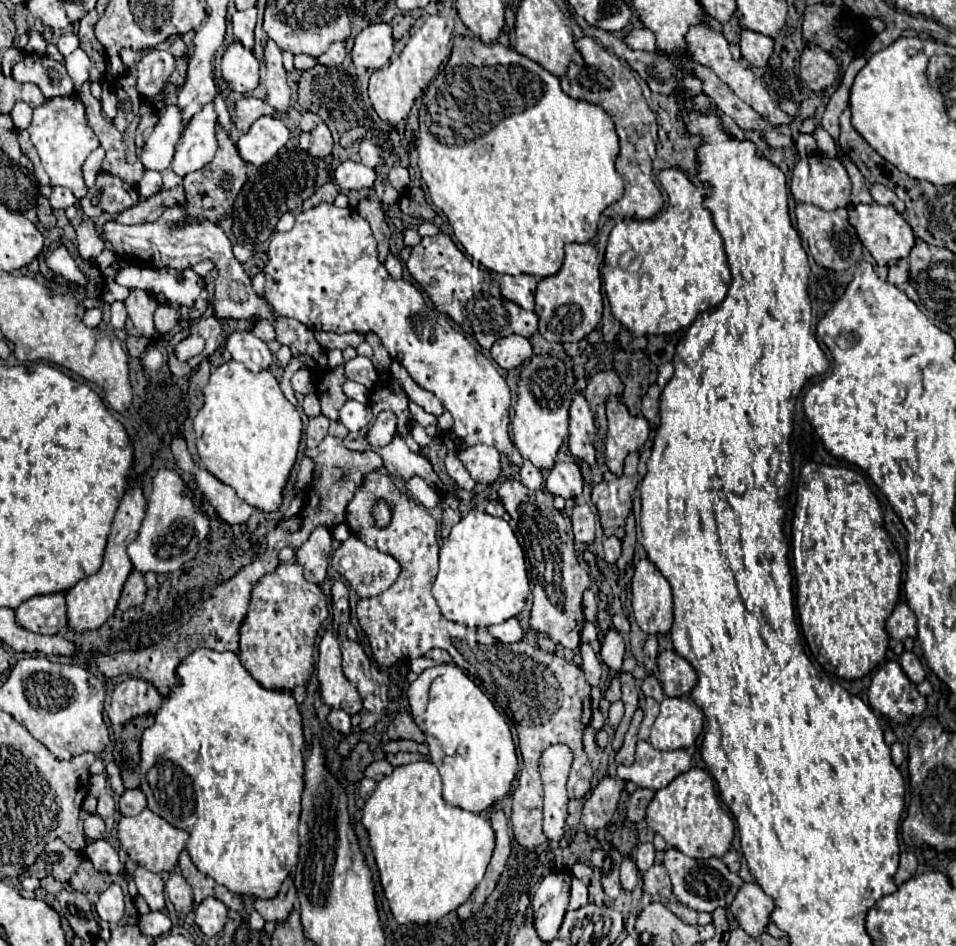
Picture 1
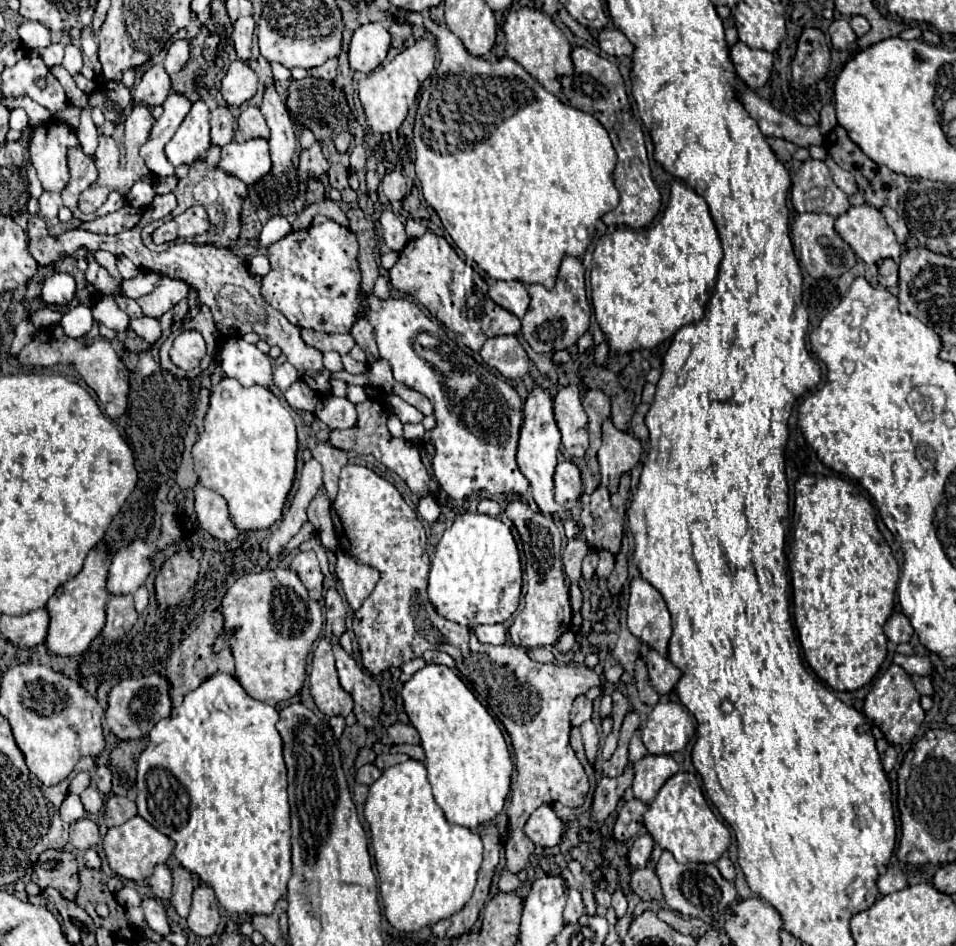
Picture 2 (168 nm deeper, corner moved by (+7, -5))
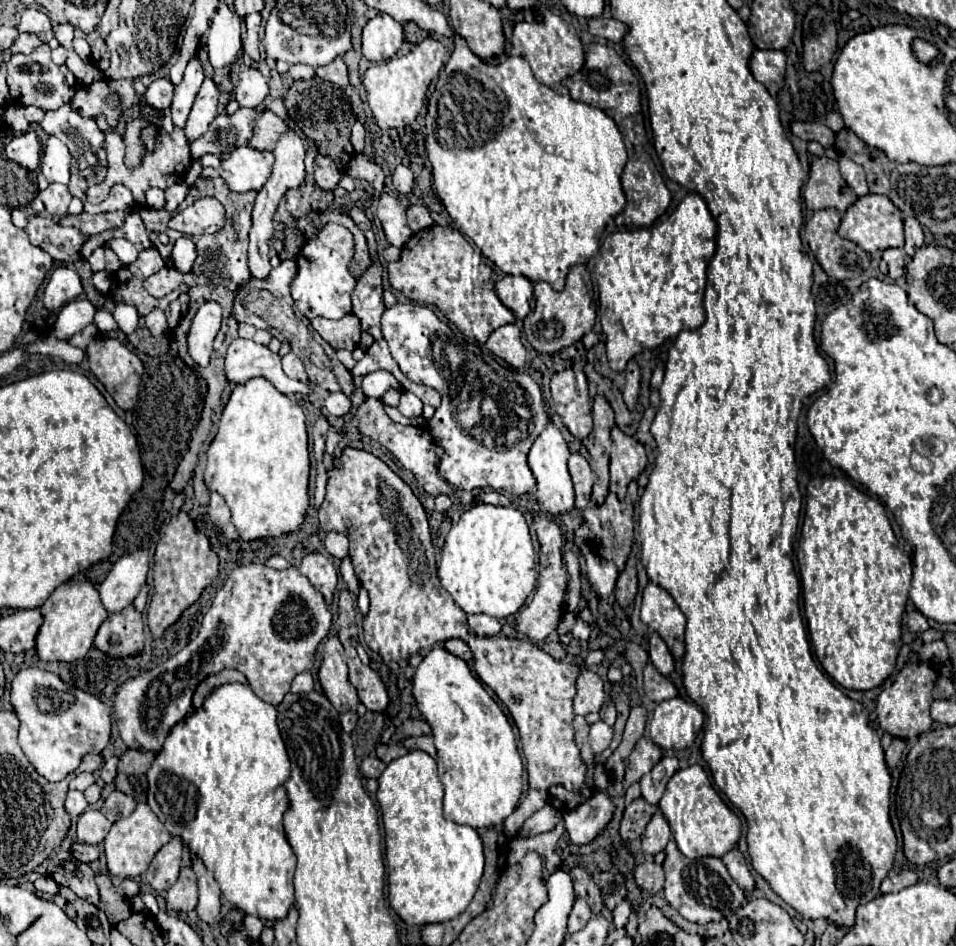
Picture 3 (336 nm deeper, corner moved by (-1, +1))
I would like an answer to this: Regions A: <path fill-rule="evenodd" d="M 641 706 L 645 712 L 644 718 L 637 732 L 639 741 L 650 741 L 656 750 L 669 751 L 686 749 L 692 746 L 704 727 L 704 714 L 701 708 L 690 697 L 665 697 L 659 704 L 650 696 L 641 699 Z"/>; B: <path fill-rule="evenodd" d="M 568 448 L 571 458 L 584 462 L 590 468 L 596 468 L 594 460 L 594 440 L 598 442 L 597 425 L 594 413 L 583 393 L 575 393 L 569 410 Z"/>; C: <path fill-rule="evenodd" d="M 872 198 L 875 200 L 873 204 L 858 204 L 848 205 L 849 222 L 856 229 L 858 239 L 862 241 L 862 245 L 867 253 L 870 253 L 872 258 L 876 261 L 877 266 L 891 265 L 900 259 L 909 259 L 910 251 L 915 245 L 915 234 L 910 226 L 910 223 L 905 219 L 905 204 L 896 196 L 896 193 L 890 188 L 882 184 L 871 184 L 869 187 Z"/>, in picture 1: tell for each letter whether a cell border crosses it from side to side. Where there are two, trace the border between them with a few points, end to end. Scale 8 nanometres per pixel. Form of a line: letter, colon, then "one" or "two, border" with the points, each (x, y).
A: two, border (660, 704), (649, 731), (649, 740)
B: one
C: two, border (875, 203), (890, 204), (903, 214)

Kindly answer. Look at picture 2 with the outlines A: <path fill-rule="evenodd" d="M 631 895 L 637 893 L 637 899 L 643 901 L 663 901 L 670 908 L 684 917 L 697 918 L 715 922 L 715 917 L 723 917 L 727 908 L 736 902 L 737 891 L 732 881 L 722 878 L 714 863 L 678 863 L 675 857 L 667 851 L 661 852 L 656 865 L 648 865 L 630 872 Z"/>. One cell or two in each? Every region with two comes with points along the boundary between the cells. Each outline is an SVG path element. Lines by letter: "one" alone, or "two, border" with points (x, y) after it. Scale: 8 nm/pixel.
A: two, border (653, 866), (661, 887), (663, 900)

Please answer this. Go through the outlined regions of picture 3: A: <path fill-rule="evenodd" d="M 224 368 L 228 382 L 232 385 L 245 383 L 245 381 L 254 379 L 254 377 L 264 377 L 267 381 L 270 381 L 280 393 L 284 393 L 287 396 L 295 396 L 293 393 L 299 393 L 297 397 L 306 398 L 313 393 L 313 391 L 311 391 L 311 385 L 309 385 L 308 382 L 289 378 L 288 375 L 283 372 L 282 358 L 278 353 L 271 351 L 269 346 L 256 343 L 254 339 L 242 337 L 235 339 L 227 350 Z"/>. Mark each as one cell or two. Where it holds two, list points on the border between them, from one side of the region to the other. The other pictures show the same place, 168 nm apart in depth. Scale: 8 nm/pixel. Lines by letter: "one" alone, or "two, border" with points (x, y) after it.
A: one

